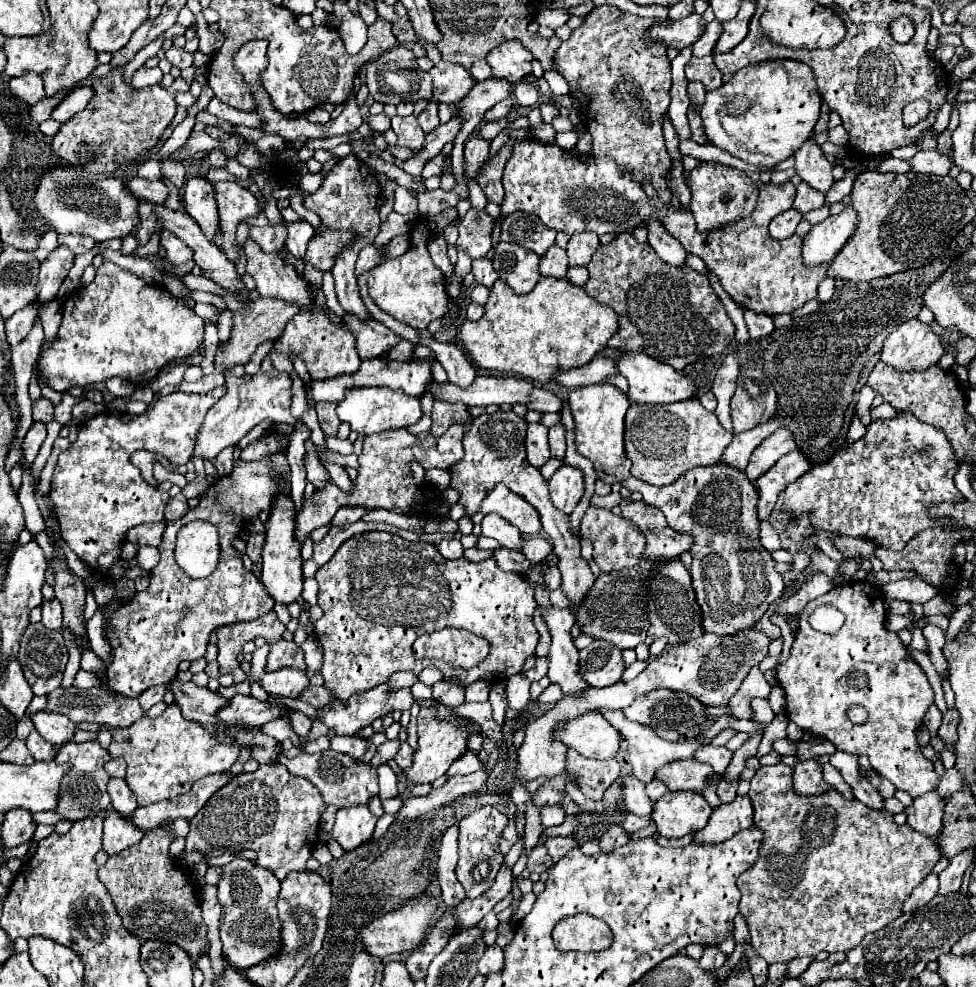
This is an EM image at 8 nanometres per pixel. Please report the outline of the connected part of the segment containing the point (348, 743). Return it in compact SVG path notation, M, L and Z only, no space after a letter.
M336 735L336 737L332 737L330 739L330 749L332 751L338 751L338 753L346 753L346 755L350 755L350 757L362 757L364 755L364 751L368 749L368 741L364 741L364 739L360 739L360 737L340 737L340 735Z

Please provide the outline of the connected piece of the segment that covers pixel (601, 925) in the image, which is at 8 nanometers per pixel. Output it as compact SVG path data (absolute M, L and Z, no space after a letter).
M574 915L562 919L554 933L554 945L560 951L595 952L607 949L613 941L612 931L604 921L592 915Z

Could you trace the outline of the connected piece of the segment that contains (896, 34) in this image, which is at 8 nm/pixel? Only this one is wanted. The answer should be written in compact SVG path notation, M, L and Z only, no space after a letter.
M896 17L890 23L890 35L896 43L908 43L914 37L914 23L910 17Z

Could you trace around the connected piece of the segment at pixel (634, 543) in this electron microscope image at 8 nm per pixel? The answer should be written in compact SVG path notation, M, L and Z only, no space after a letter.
M588 507L588 511L580 521L580 537L590 539L594 543L594 561L598 563L600 571L608 571L608 573L614 569L634 567L644 551L644 535L640 533L640 529L634 523L612 515L606 509Z

